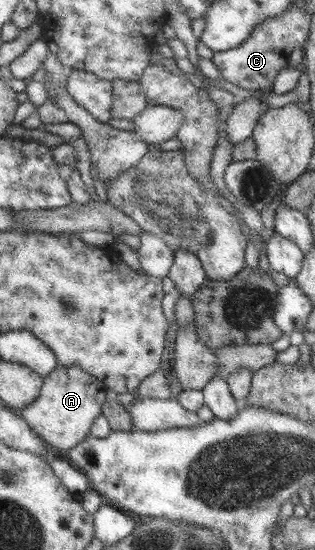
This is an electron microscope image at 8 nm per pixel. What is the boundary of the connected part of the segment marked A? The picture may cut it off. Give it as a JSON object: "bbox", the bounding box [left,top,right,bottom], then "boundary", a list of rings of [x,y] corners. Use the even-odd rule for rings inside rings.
{"bbox":[16,364,106,455],"boundary":[[[57,364],[55,369],[48,373],[42,379],[42,386],[39,395],[23,409],[16,409],[22,419],[30,427],[30,430],[43,441],[54,454],[65,455],[72,447],[81,443],[83,439],[90,435],[90,427],[100,414],[102,414],[102,405],[106,401],[104,383],[89,375],[79,367],[65,367]]]}

